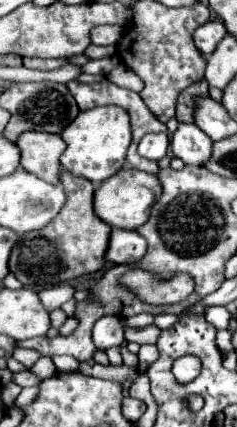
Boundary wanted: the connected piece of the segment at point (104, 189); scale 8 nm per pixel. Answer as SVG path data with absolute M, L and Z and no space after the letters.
M121 170L113 178L101 182L95 190L95 214L113 228L135 230L147 222L151 206L157 202L161 194L161 182L155 174L147 174L141 170Z

